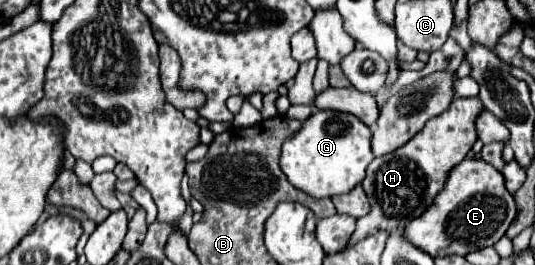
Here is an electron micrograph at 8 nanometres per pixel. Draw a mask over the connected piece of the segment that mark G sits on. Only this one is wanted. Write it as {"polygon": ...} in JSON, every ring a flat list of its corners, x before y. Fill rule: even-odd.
{"polygon":[[317,111,303,123,301,131,283,143,281,171,293,187,315,199,349,193,363,181,365,169,373,161,369,139,369,127,357,117,341,111]]}

